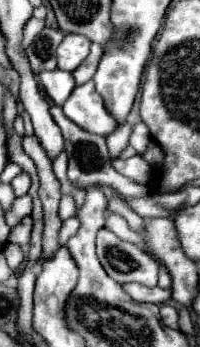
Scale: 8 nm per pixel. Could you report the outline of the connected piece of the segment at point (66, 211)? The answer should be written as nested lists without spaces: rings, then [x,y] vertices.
[[[65,195],[61,197],[59,204],[59,218],[61,220],[67,220],[67,218],[71,218],[76,214],[77,208],[75,205],[75,201],[72,196]]]

